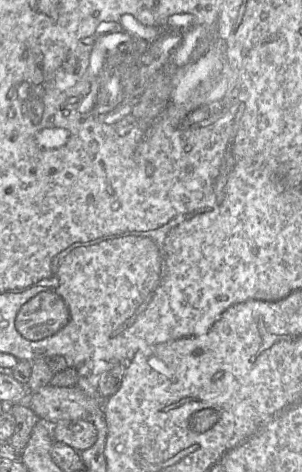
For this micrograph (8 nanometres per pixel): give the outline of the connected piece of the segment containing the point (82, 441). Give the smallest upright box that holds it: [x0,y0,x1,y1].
[51,420,97,452]

